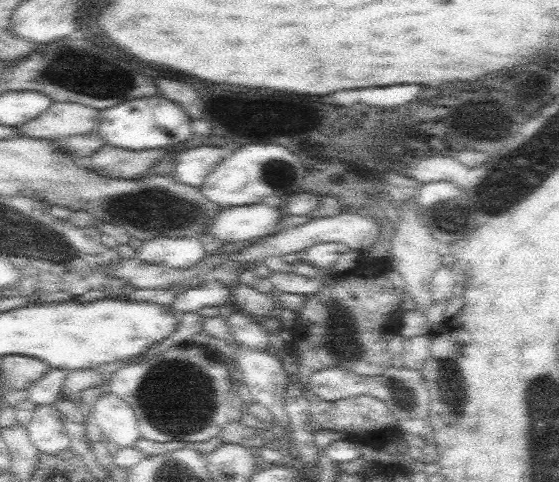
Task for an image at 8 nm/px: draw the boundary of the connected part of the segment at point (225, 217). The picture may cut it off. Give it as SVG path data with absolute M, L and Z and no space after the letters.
M260 202L224 208L210 221L207 235L230 241L231 247L238 247L244 242L265 239L285 216L283 206L269 206Z

